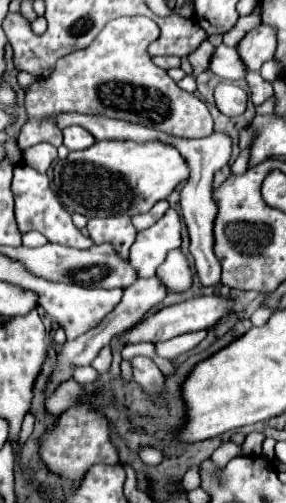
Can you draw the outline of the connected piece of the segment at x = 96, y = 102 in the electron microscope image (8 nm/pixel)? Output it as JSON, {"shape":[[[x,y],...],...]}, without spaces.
{"shape":[[[119,17],[109,21],[97,39],[83,51],[61,57],[45,81],[35,81],[25,95],[27,123],[19,133],[19,149],[25,151],[37,143],[63,143],[61,129],[51,123],[51,117],[63,111],[93,113],[131,123],[141,123],[161,133],[197,139],[213,133],[213,117],[207,105],[177,87],[165,69],[153,65],[147,47],[159,37],[159,27],[149,17]]]}

